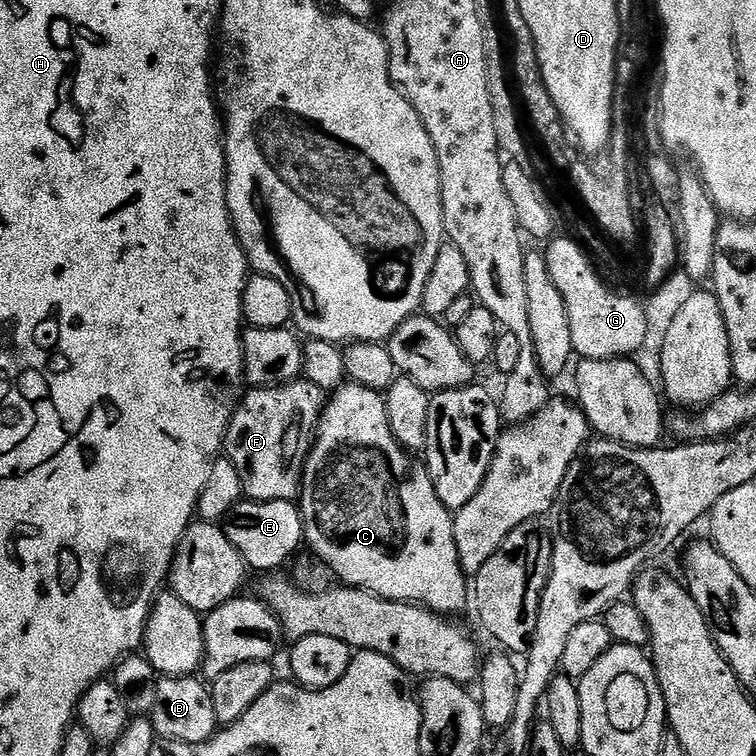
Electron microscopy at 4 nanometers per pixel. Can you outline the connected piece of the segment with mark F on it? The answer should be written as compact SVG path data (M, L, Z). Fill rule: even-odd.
M307 378L293 380L291 384L280 384L277 388L249 387L247 391L245 391L240 405L236 407L236 413L232 416L232 420L228 424L228 433L226 433L224 436L223 451L226 453L226 459L228 459L230 462L234 462L234 470L238 470L238 478L242 478L242 486L244 487L244 494L247 499L270 502L271 500L295 501L297 497L299 497L302 487L301 481L299 479L288 480L288 467L290 467L292 464L292 468L294 471L296 471L296 474L303 473L306 450L311 449L312 447L316 425L319 421L320 413L324 411L325 403L326 393L318 386L314 386L314 382L310 382L307 380Z

